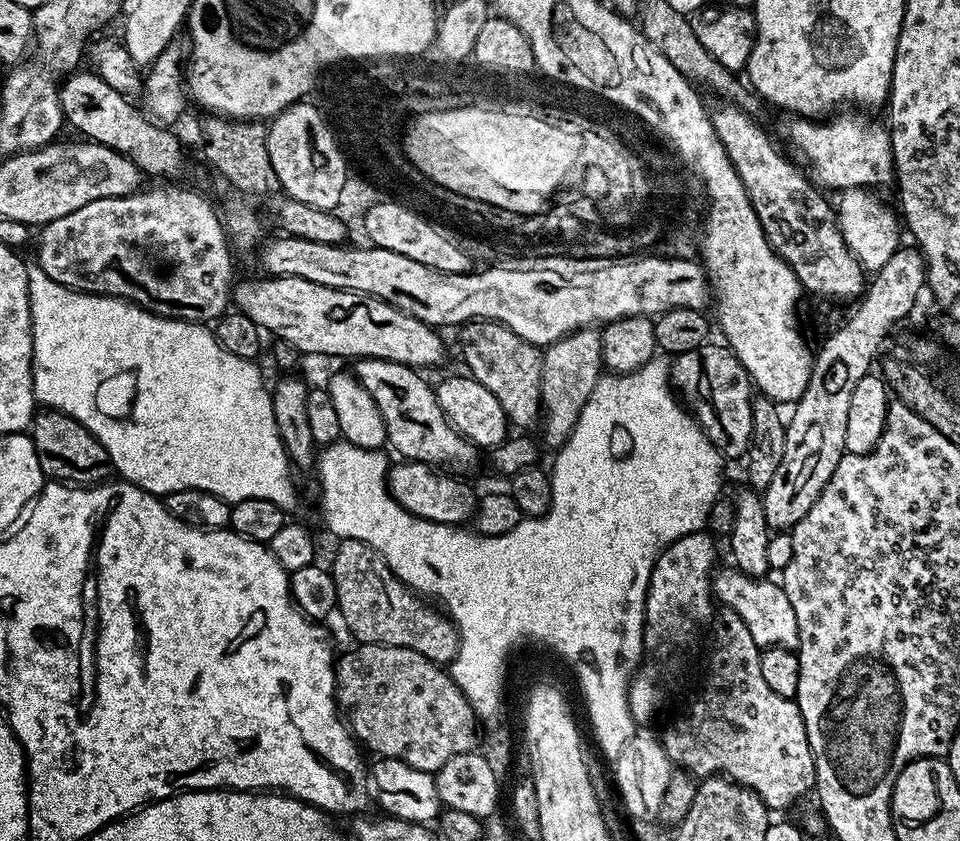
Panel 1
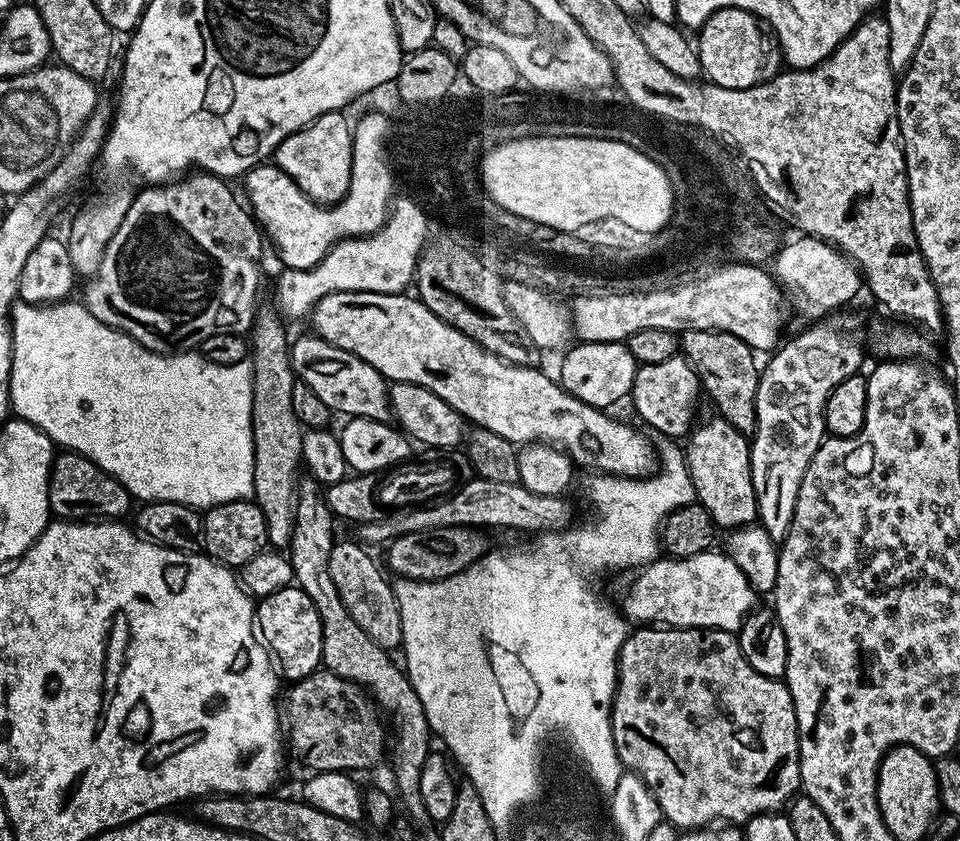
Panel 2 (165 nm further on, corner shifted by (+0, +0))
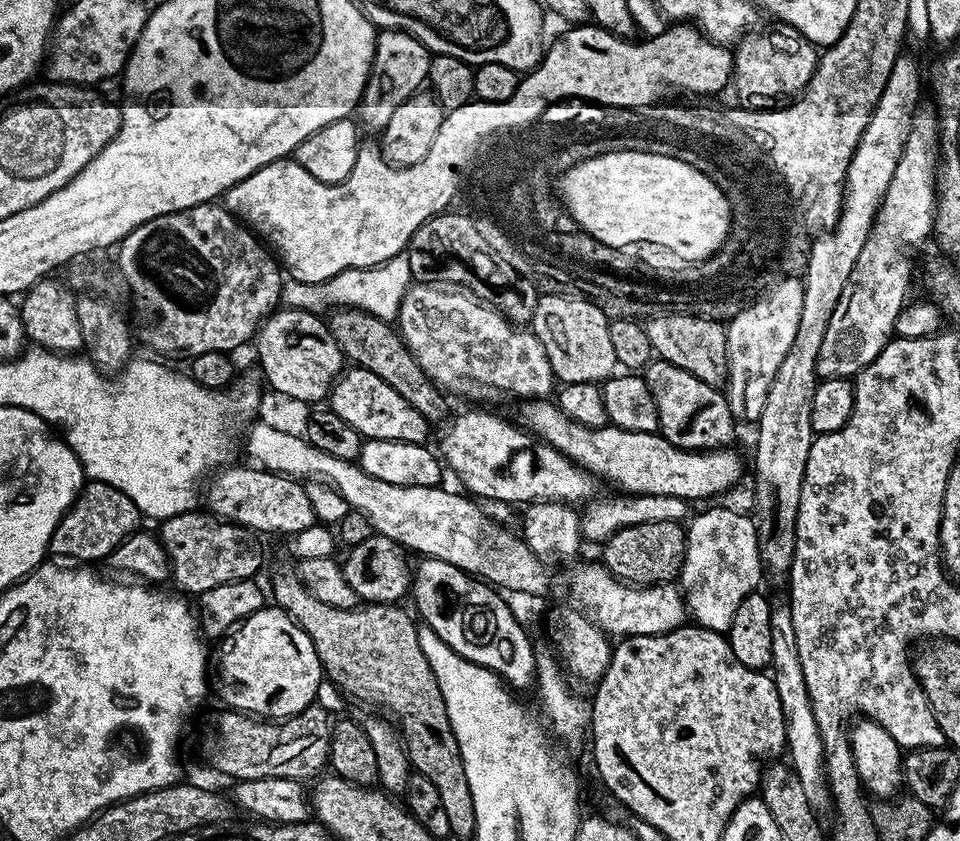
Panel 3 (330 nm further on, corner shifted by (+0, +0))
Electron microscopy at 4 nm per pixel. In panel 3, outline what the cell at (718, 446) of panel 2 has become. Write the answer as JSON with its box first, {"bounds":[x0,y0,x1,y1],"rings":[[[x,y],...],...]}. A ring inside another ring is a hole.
{"bounds":[642,358,738,450],"rings":[[[659,358],[653,359],[642,375],[658,410],[659,435],[671,444],[679,448],[707,450],[727,448],[733,443],[738,424],[728,405],[728,397],[720,388],[702,382],[702,378],[694,378],[694,374],[682,370],[682,366],[674,366]]]}

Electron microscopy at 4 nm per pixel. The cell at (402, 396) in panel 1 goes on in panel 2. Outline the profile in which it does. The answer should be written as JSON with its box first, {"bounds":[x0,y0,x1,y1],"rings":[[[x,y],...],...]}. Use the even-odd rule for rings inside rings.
{"bounds":[291,334,390,421],"rings":[[[309,334],[309,336],[300,336],[291,341],[292,368],[295,372],[295,379],[308,385],[318,394],[319,398],[331,408],[333,413],[341,412],[344,418],[370,418],[371,420],[387,421],[390,416],[390,384],[384,379],[384,375],[378,370],[374,370],[374,366],[370,366],[370,362],[362,362],[362,358],[358,358],[354,354],[350,354],[346,350],[342,350],[338,346],[334,346],[330,342],[326,342],[321,336]]]}

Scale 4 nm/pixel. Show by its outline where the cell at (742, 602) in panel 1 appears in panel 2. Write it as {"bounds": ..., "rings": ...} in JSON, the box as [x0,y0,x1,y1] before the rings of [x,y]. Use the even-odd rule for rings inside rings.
{"bounds":[622,550,758,634],"rings":[[[709,550],[690,558],[657,558],[635,573],[632,585],[624,596],[622,612],[629,621],[640,626],[667,626],[670,628],[718,628],[725,634],[739,633],[745,617],[755,609],[758,594],[752,584],[730,559],[726,552]]]}

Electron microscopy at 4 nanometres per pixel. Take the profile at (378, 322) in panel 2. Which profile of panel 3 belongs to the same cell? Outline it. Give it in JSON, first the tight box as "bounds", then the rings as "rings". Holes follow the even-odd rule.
{"bounds":[523,402,744,502],"rings":[[[528,402],[523,405],[523,427],[534,436],[539,436],[554,450],[558,450],[567,460],[586,469],[601,481],[609,480],[617,484],[619,491],[624,494],[645,496],[646,494],[666,494],[674,498],[682,498],[689,502],[704,500],[707,496],[716,496],[727,488],[732,488],[740,480],[744,472],[744,460],[735,452],[735,447],[710,448],[707,450],[693,450],[691,448],[679,448],[674,446],[664,436],[656,432],[635,432],[615,426],[603,428],[587,428],[578,422],[574,422],[567,414],[552,402]]]}

